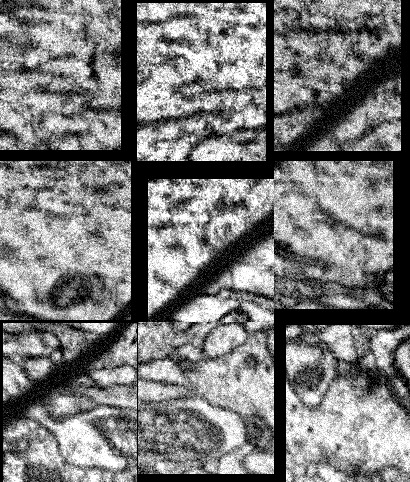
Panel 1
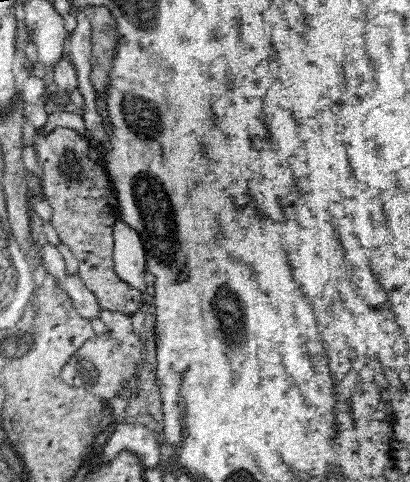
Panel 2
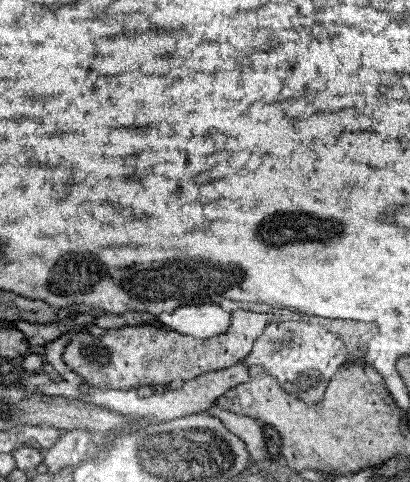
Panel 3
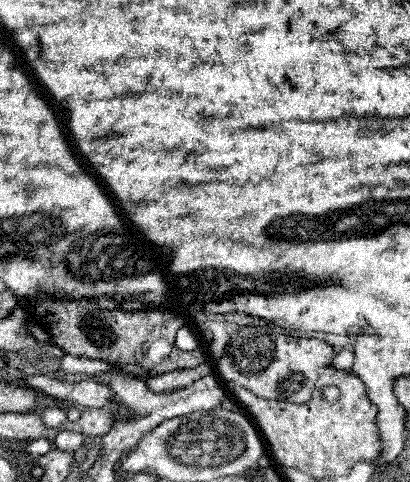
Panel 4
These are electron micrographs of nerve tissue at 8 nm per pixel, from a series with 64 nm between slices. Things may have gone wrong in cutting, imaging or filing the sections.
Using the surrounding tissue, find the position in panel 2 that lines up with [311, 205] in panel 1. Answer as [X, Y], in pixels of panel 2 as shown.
[235, 376]

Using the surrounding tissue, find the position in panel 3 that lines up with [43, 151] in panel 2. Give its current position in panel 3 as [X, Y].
[83, 381]

